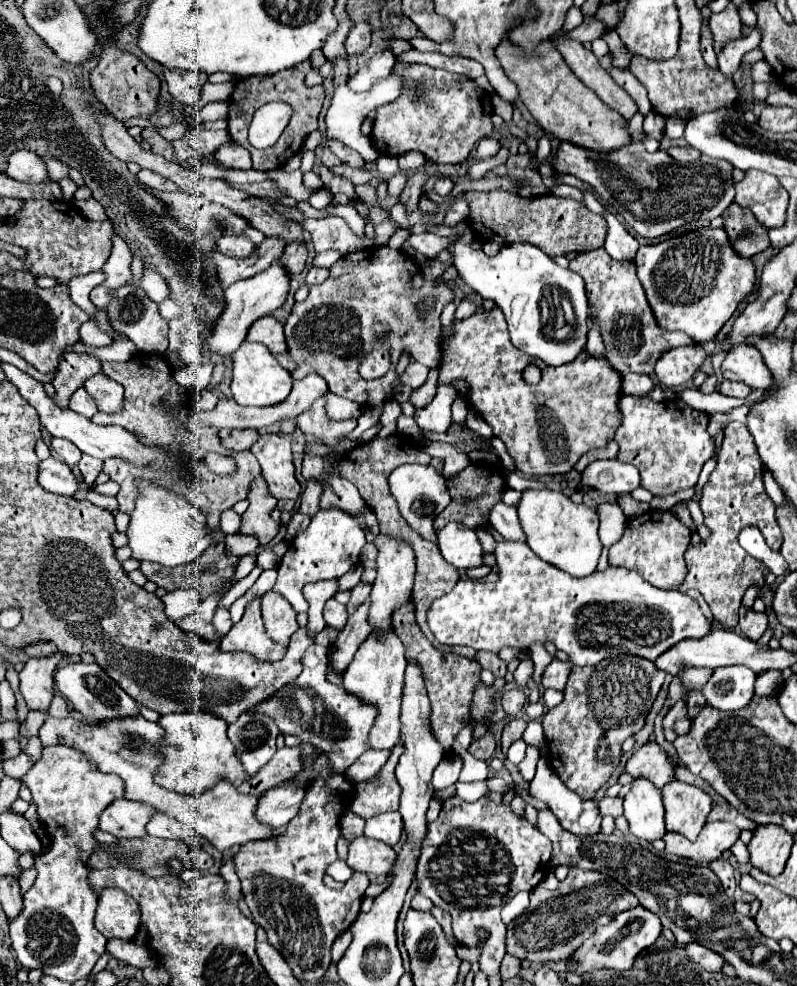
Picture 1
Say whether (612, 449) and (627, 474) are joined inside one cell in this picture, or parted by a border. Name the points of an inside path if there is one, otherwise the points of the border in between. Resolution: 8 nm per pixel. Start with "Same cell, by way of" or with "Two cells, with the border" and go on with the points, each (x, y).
Two cells, with the border (582, 473), (592, 462), (595, 462), (596, 460), (617, 459)

